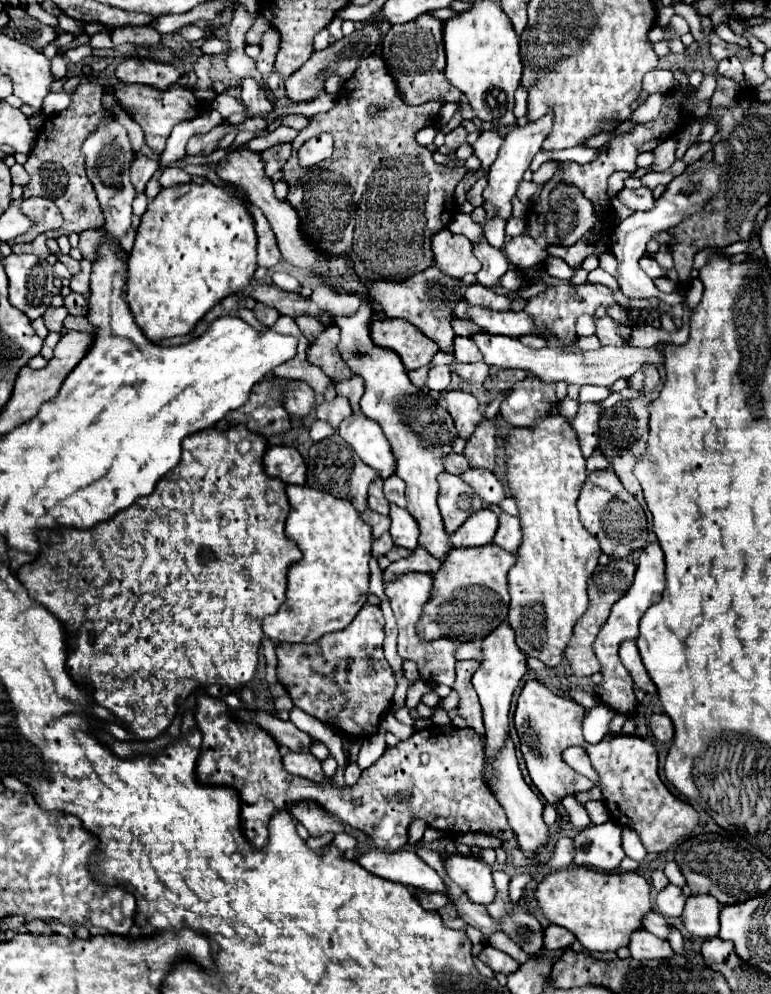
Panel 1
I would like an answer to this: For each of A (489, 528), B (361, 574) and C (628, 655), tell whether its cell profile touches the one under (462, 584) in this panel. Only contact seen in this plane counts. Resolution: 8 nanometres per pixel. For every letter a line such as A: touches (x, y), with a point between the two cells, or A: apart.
A: touches (471, 547)
B: apart
C: apart

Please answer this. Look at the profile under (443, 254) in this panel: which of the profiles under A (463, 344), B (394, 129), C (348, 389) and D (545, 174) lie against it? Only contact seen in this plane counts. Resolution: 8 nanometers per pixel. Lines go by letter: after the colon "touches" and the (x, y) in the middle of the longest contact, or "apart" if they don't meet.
A: apart
B: touches (430, 243)
C: apart
D: apart

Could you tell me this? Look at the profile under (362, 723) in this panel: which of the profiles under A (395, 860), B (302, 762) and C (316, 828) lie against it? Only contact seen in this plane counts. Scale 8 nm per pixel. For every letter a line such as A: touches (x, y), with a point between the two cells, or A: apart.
A: apart
B: apart
C: apart

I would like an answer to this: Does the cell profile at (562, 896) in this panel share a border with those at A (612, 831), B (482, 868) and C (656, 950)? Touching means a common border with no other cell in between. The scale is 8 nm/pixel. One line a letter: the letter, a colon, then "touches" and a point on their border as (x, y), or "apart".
A: touches (594, 868)
B: apart
C: touches (631, 934)

